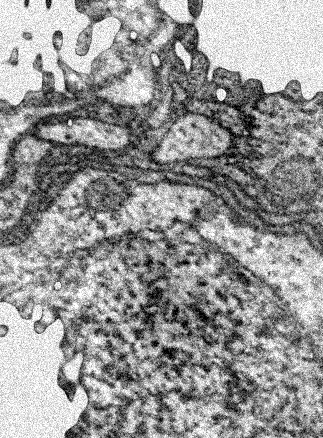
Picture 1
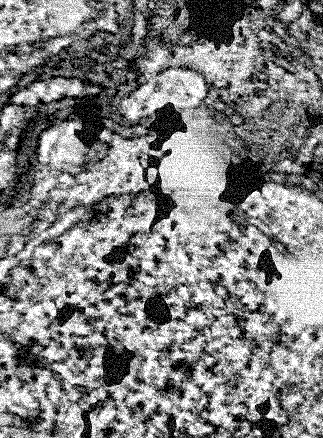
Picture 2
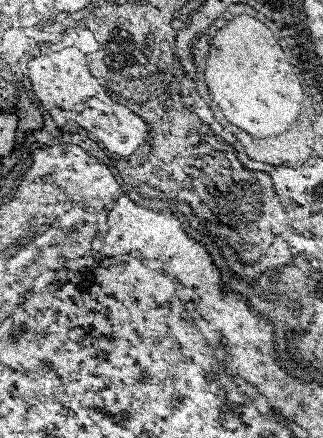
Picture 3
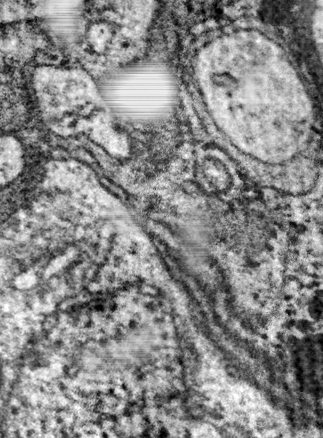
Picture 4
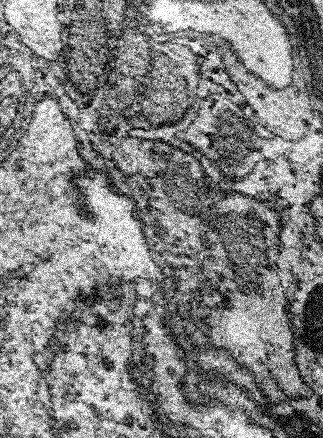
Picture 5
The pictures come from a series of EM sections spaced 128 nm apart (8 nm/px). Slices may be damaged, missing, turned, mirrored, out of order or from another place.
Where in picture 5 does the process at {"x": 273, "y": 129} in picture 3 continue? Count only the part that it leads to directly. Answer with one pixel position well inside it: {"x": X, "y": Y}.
{"x": 262, "y": 44}

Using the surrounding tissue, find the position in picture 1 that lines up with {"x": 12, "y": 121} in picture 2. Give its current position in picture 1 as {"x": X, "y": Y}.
{"x": 19, "y": 159}

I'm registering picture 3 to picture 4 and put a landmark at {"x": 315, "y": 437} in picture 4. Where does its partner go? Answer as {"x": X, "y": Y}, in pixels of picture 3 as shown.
{"x": 303, "y": 421}

